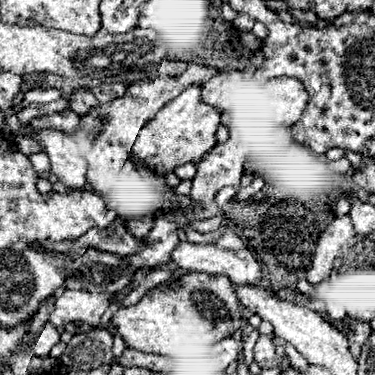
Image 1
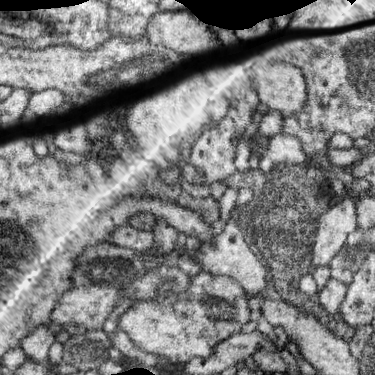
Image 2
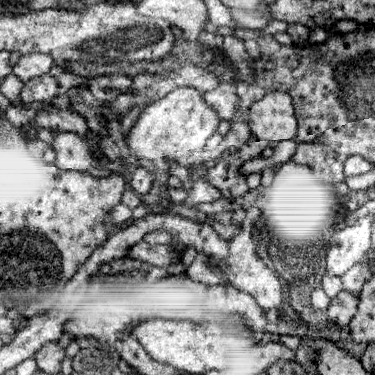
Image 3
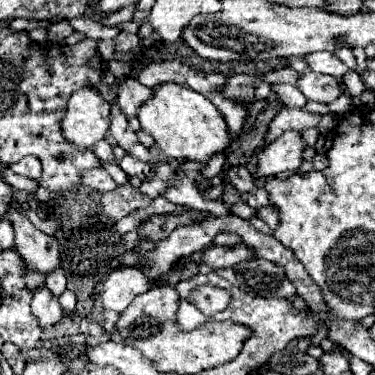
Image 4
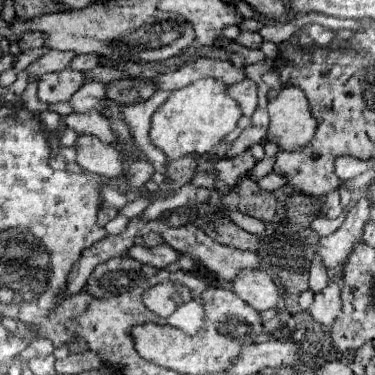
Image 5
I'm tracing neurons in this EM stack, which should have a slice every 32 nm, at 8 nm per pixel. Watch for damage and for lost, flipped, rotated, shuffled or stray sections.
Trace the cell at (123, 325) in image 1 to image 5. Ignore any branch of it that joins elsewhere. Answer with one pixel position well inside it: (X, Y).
(229, 325)

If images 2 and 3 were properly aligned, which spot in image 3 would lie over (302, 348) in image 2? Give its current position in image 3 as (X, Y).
(313, 361)

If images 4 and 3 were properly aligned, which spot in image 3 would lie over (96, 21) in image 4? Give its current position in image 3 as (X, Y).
(265, 23)

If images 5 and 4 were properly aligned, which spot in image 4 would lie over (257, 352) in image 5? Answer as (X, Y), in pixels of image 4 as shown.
(117, 352)

